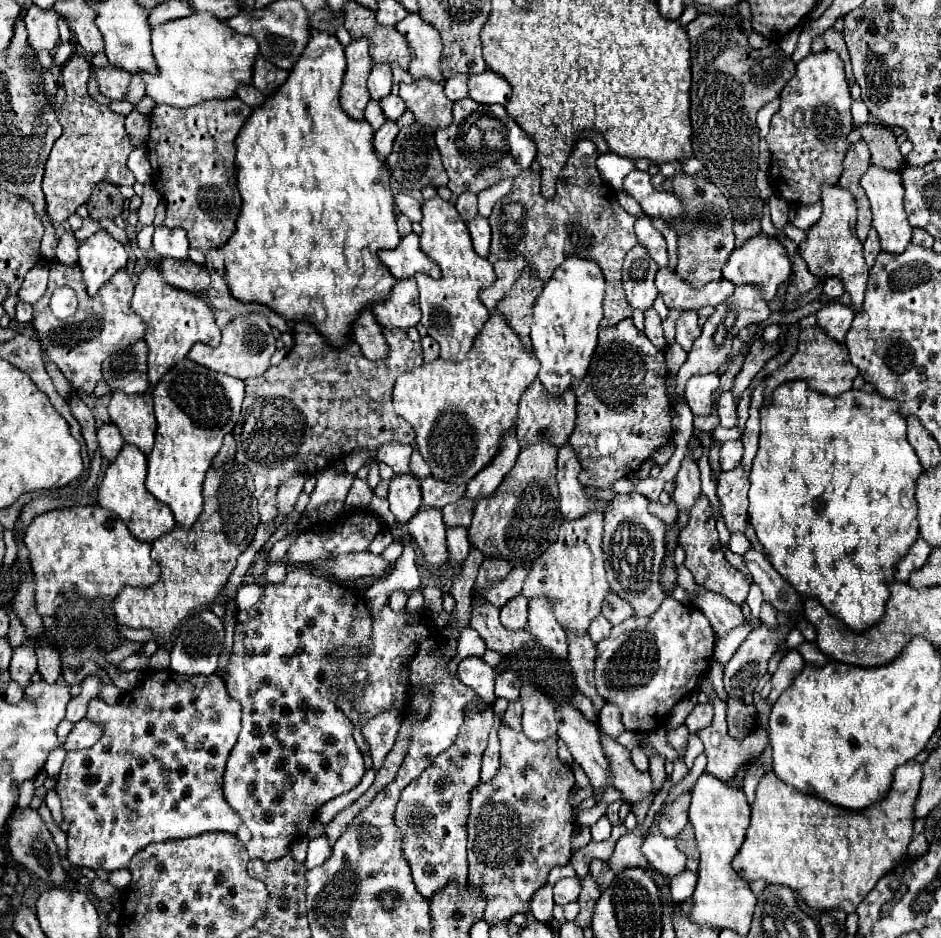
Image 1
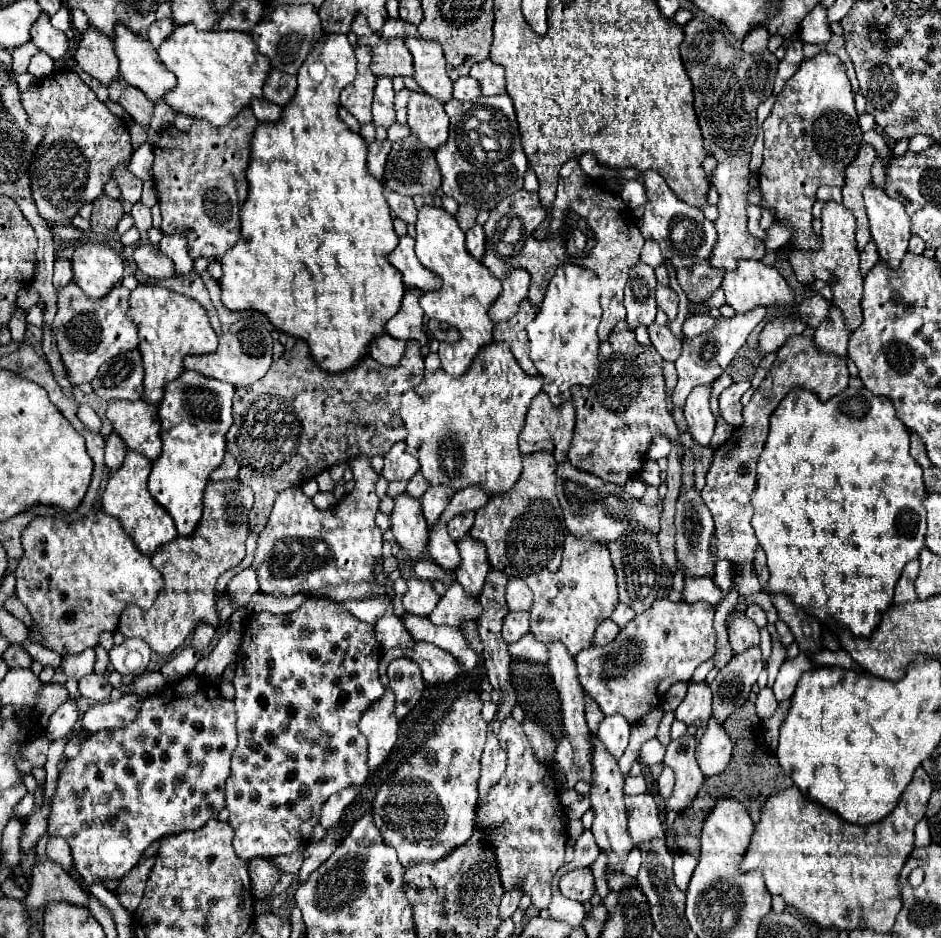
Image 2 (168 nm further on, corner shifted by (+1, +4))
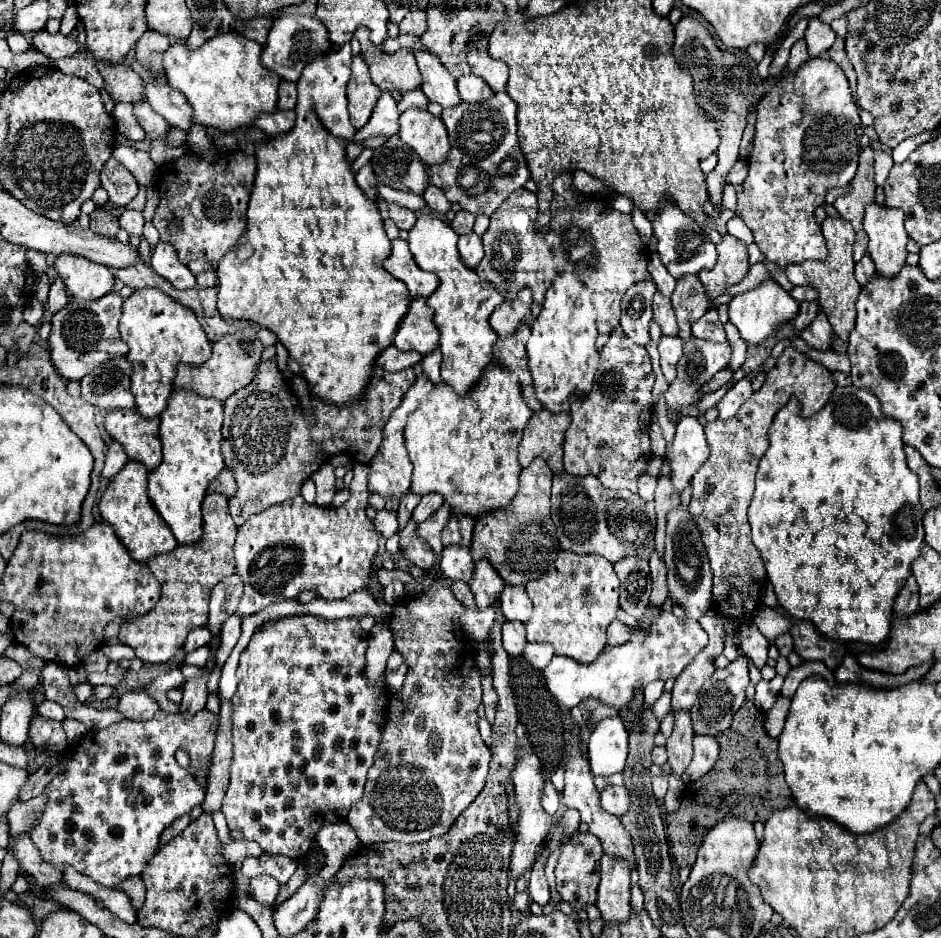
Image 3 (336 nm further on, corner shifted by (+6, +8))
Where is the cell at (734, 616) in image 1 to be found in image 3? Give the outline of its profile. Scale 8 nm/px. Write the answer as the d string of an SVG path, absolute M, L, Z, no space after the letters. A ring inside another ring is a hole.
M754 623L740 625L740 653L750 657L758 669L762 669L768 661L768 647L770 641L758 631Z

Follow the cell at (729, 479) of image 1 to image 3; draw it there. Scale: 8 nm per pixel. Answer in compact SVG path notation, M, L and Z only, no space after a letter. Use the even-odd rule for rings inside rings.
M786 347L778 357L776 367L768 371L764 385L752 393L734 419L716 419L704 427L710 455L692 479L692 501L688 511L702 535L702 543L710 559L714 573L712 603L720 615L732 617L738 623L748 623L762 603L762 583L766 581L766 569L758 549L750 539L746 511L754 493L754 475L758 463L768 449L768 429L772 419L792 395L802 405L800 415L810 417L826 405L832 391L832 373L824 365L810 361L794 347Z

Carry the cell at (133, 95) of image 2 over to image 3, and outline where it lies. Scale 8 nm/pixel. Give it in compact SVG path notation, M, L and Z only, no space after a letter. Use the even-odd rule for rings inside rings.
M146 101L134 103L134 115L136 115L138 123L142 125L142 129L146 131L148 139L166 139L170 125Z

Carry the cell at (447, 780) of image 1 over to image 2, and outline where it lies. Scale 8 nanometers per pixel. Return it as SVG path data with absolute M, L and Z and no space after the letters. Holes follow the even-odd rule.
M465 693L457 697L447 711L443 723L411 757L407 757L393 777L385 781L373 799L373 821L379 825L383 841L391 845L403 867L415 861L439 861L447 853L455 851L459 845L473 837L473 817L477 809L477 779L479 779L479 759L485 745L487 723L481 717L483 701L477 693Z

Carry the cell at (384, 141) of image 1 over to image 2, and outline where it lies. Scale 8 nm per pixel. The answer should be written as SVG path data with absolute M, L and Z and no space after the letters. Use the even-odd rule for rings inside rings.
M385 139L385 141L373 141L369 145L369 155L367 155L367 167L369 167L369 173L377 179L383 177L383 169L385 169L385 161L387 161L387 155L391 151L391 141Z

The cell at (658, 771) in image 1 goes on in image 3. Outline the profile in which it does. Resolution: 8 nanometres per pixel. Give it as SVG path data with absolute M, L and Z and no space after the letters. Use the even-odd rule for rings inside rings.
M664 691L662 697L654 703L654 715L656 715L658 719L664 719L668 713L670 713L670 693Z

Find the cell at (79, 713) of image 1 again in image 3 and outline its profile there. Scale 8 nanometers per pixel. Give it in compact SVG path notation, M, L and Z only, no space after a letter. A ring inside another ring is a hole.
M44 701L44 703L40 703L40 705L36 707L36 713L42 715L44 719L56 719L56 721L62 721L62 719L64 719L62 707L60 707L58 703L54 703L54 701Z

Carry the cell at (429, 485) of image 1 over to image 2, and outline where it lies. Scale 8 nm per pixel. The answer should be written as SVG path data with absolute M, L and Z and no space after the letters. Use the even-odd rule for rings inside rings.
M431 485L427 489L427 493L421 497L421 505L423 505L423 515L429 525L433 525L441 517L443 509L447 507L447 503L451 501L453 495L455 495L455 491L447 489L447 487L433 487Z

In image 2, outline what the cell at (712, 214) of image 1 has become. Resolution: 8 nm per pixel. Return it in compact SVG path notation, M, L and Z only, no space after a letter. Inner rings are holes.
M701 261L695 269L679 269L677 271L679 285L687 293L689 303L701 303L719 289L723 281L723 269L715 269L709 261Z

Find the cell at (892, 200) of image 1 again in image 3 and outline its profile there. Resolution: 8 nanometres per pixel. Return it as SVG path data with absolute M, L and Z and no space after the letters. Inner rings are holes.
M868 205L864 215L864 231L868 233L868 253L882 277L896 277L906 265L908 233L904 229L904 213L884 205Z

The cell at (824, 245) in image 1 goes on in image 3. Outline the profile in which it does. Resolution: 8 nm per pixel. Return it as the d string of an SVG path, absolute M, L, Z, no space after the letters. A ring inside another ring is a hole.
M826 217L826 221L822 223L822 231L824 231L826 245L828 245L826 261L806 261L806 263L800 263L800 265L790 265L786 269L786 275L788 275L792 285L804 285L804 287L810 285L818 291L820 311L828 317L828 321L834 329L834 335L846 343L848 335L850 335L850 331L854 329L854 323L856 323L854 303L860 295L860 285L854 279L854 261L852 261L854 229L844 219Z

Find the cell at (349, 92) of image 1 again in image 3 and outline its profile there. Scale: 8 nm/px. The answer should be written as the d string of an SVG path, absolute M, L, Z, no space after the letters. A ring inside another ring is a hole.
M356 55L352 59L352 77L348 81L348 109L350 121L356 129L368 123L378 97L380 89L372 83L364 57Z

